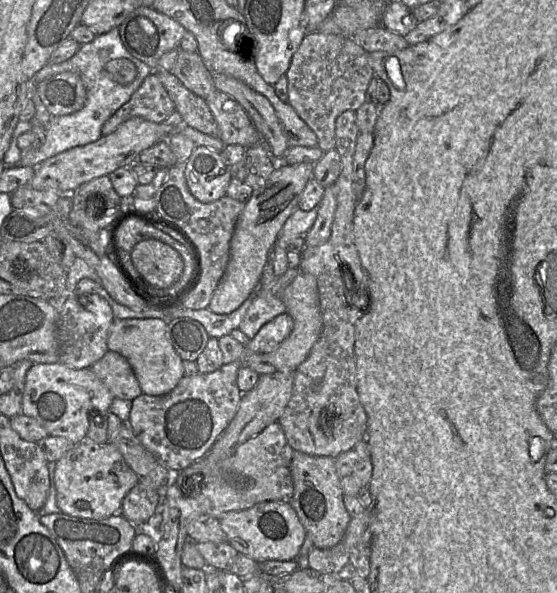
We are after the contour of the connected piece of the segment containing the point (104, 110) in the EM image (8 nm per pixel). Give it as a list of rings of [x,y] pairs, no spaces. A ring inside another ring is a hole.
[[[118,27],[110,31],[97,35],[91,42],[80,45],[79,50],[68,60],[54,64],[47,63],[38,71],[31,81],[35,84],[63,72],[73,72],[81,77],[86,88],[86,103],[84,107],[72,114],[52,116],[46,131],[45,142],[39,148],[28,147],[22,149],[22,157],[18,165],[36,168],[43,161],[56,156],[68,149],[83,146],[98,140],[101,136],[103,124],[126,102],[129,101],[133,93],[140,87],[143,80],[153,70],[144,62],[133,57],[124,47]],[[125,58],[132,61],[137,69],[136,78],[127,85],[121,85],[110,78],[110,74],[105,70],[105,65],[112,59]]]

